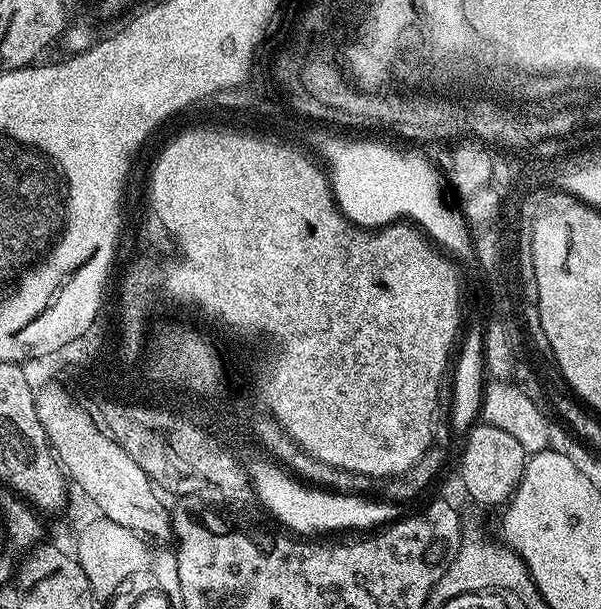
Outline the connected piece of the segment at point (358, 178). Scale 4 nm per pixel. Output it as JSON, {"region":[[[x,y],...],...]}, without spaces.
{"region":[[[348,137],[345,143],[334,143],[334,139],[326,143],[326,139],[322,139],[321,158],[327,163],[325,166],[328,168],[328,182],[334,199],[338,202],[338,208],[359,227],[377,229],[395,221],[406,220],[421,228],[439,248],[445,249],[451,256],[471,254],[470,231],[463,213],[458,209],[453,211],[442,200],[442,183],[438,180],[440,171],[429,162],[425,154],[413,155],[410,151],[397,151],[386,143],[369,143],[366,139]]]}

